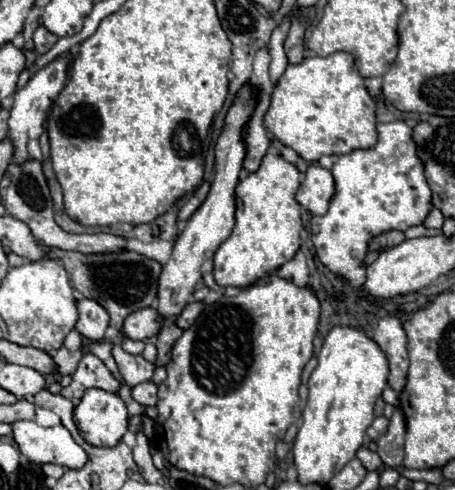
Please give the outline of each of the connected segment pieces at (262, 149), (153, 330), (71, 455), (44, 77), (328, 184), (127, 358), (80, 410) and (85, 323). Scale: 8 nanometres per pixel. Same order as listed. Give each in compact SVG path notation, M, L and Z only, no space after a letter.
M260 92L258 96L258 104L256 104L256 110L250 118L250 124L248 124L248 134L246 134L246 158L244 158L244 168L248 172L256 172L256 168L260 166L264 154L268 152L270 148L270 136L268 136L268 130L264 126L264 114L270 106L270 98Z
M142 308L142 310L132 312L124 320L122 332L132 340L146 340L160 332L162 322L164 322L164 318L158 314L156 308Z
M18 420L12 428L20 452L36 464L58 464L76 470L88 462L88 454L64 426L42 428L32 420Z
M70 54L58 56L56 60L52 60L50 64L46 64L42 70L38 70L38 72L28 80L28 84L14 94L14 106L12 106L10 118L8 118L8 138L10 138L12 144L14 144L14 154L12 154L12 162L14 162L14 164L24 164L24 162L28 162L28 158L30 158L30 156L28 156L28 142L40 138L40 134L44 132L46 114L48 114L50 106L54 104L58 92L64 88L68 62L70 62Z
M310 164L304 174L304 182L296 194L296 200L312 214L324 214L328 212L328 204L332 202L334 194L336 184L332 172L318 164Z
M120 344L112 346L112 356L114 356L120 372L124 374L122 378L126 380L126 384L130 388L136 386L136 384L140 384L140 382L150 380L152 374L154 374L154 370L156 370L156 366L150 364L150 362L146 362L142 356L132 356L132 354L124 352Z
M92 388L74 408L74 422L90 444L112 448L128 430L128 410L118 394Z
M82 298L78 302L78 314L80 318L76 322L76 330L90 340L102 340L108 328L108 312L96 300Z

